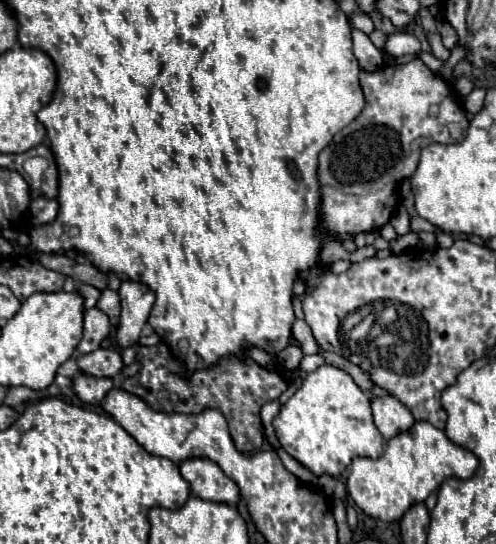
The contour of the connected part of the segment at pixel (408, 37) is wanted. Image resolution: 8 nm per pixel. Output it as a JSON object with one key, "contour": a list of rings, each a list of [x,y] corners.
{"contour":[[[393,33],[387,37],[385,53],[393,55],[393,57],[417,55],[419,53],[419,41],[413,33]]]}

